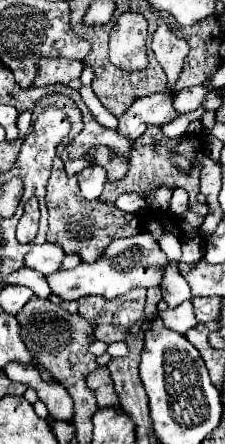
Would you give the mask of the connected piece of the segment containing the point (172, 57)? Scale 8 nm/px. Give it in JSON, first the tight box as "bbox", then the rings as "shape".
{"bbox":[152,25,188,89],"shape":[[[160,25],[156,29],[156,33],[152,35],[152,51],[154,57],[160,61],[166,77],[168,77],[168,85],[170,89],[174,87],[182,65],[184,65],[184,57],[188,55],[188,43],[180,37],[174,35],[174,31],[168,25]]]}

